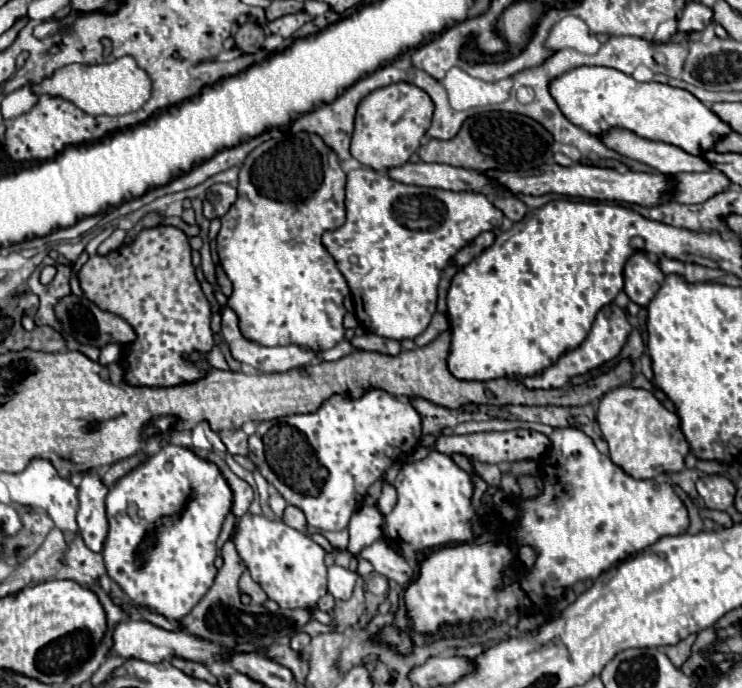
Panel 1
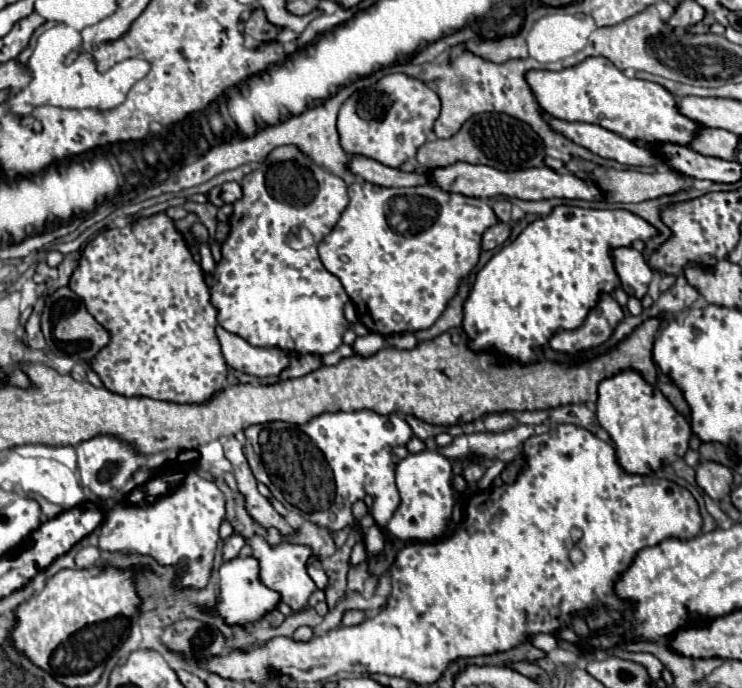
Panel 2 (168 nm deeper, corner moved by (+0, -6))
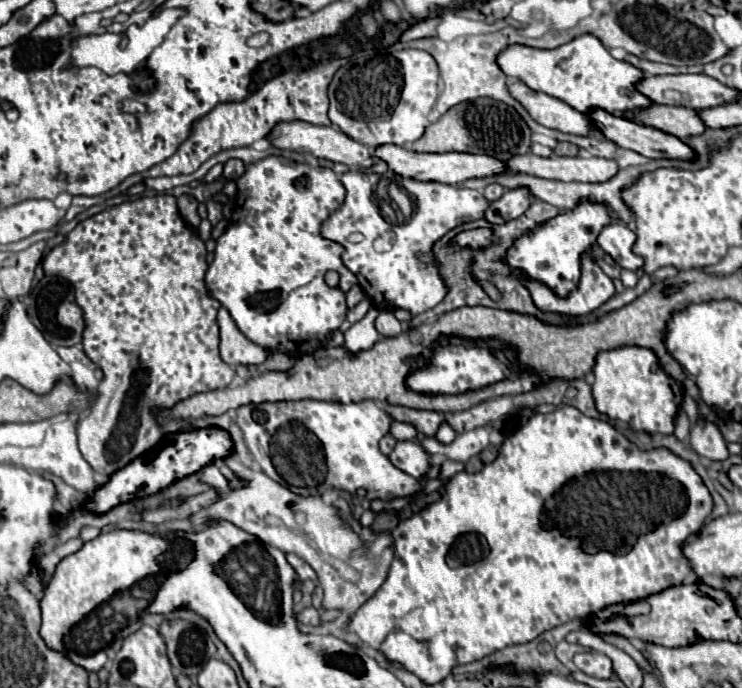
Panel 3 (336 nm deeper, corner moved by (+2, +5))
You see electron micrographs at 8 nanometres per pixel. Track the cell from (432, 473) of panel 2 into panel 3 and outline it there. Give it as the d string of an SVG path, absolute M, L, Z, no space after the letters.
M396 442L394 450L388 454L388 458L396 468L404 470L406 474L410 474L418 480L430 468L430 456L422 450L422 446L418 442Z

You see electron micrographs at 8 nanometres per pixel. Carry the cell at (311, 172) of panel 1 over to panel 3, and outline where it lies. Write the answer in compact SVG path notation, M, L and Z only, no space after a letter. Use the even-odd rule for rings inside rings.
M268 156L246 166L246 172L236 180L236 184L238 206L232 212L234 220L230 220L224 234L216 240L214 262L206 272L208 292L220 300L240 332L254 344L288 356L310 354L324 346L330 334L346 320L346 292L358 282L342 262L342 244L326 240L320 234L322 222L342 206L346 190L330 168L300 164L284 156ZM328 270L340 274L336 288L330 288L324 280Z

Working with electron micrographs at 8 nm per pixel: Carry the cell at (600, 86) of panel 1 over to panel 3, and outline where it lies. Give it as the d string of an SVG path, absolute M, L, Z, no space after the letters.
M590 34L578 36L578 38L570 40L570 44L562 44L558 48L552 48L552 50L538 50L538 48L530 48L530 46L522 46L522 44L510 44L510 48L504 48L498 54L498 66L502 68L502 72L506 76L518 78L526 86L530 86L532 90L540 90L552 98L558 98L582 114L590 112L592 108L602 108L610 114L620 114L624 110L646 108L652 104L644 94L640 94L636 90L636 84L642 80L644 74L638 68L634 68L632 64L612 58L610 52L604 48L604 44L596 36L590 36Z

